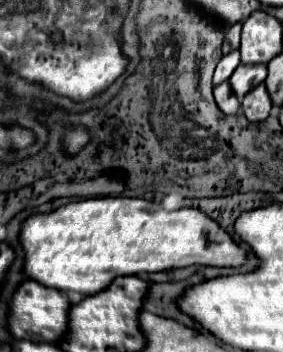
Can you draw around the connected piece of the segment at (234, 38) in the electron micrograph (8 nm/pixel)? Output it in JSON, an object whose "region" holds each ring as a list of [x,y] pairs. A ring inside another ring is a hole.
{"region":[[[236,23],[228,29],[226,37],[224,37],[224,43],[222,43],[222,53],[228,55],[230,51],[236,51],[240,47],[240,29],[242,29],[242,23]]]}

